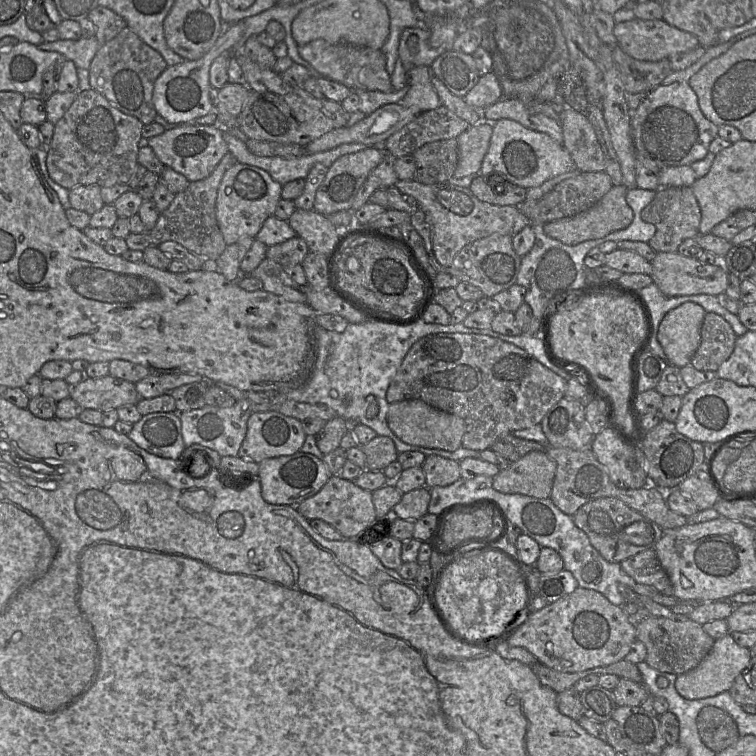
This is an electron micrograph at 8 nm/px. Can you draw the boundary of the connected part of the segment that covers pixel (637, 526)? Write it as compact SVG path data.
M613 497L592 500L573 515L575 525L588 536L591 545L609 562L620 563L639 552L654 549L663 530L624 502Z

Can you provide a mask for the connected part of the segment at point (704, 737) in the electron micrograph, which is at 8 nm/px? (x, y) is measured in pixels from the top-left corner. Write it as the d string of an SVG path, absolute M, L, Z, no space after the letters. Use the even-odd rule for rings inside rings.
M705 706L700 710L696 726L701 741L716 753L732 746L740 738L734 719L715 706Z

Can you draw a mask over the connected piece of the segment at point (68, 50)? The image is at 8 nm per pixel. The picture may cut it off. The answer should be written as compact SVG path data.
M83 36L78 40L59 39L55 42L43 42L36 46L44 51L58 52L71 60L77 68L88 70L101 45L96 37Z

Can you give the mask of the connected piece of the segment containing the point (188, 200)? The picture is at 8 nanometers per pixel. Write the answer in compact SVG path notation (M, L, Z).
M228 152L208 177L190 182L184 190L177 193L168 208L160 213L153 229L147 232L150 246L157 247L164 241L174 241L195 254L216 260L227 247L216 218L218 188L225 172L237 162Z

